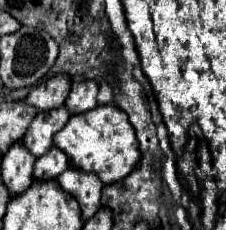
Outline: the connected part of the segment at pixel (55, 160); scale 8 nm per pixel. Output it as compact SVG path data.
M53 146L41 158L37 158L33 176L39 180L49 180L49 178L57 178L67 168L69 168L69 158L65 158L65 154L61 154L61 150Z

